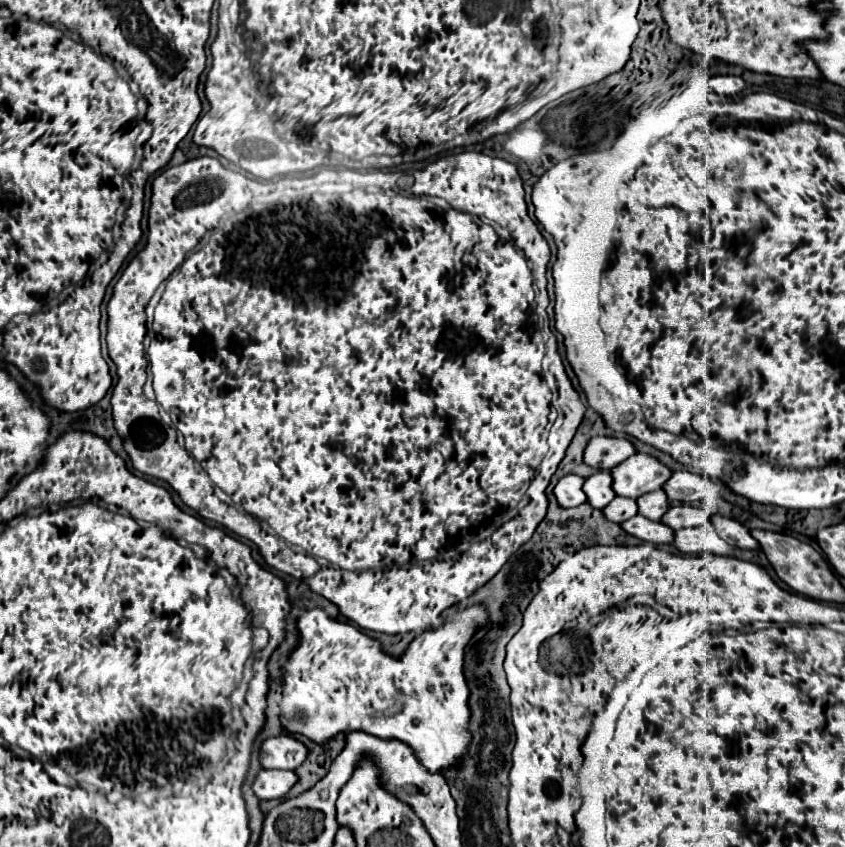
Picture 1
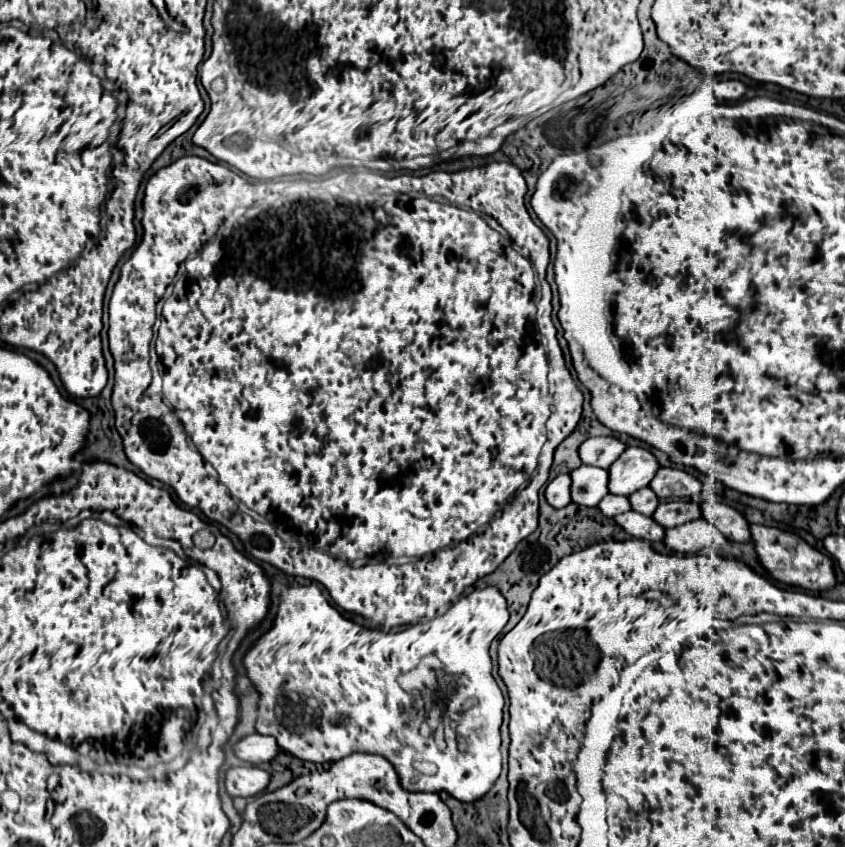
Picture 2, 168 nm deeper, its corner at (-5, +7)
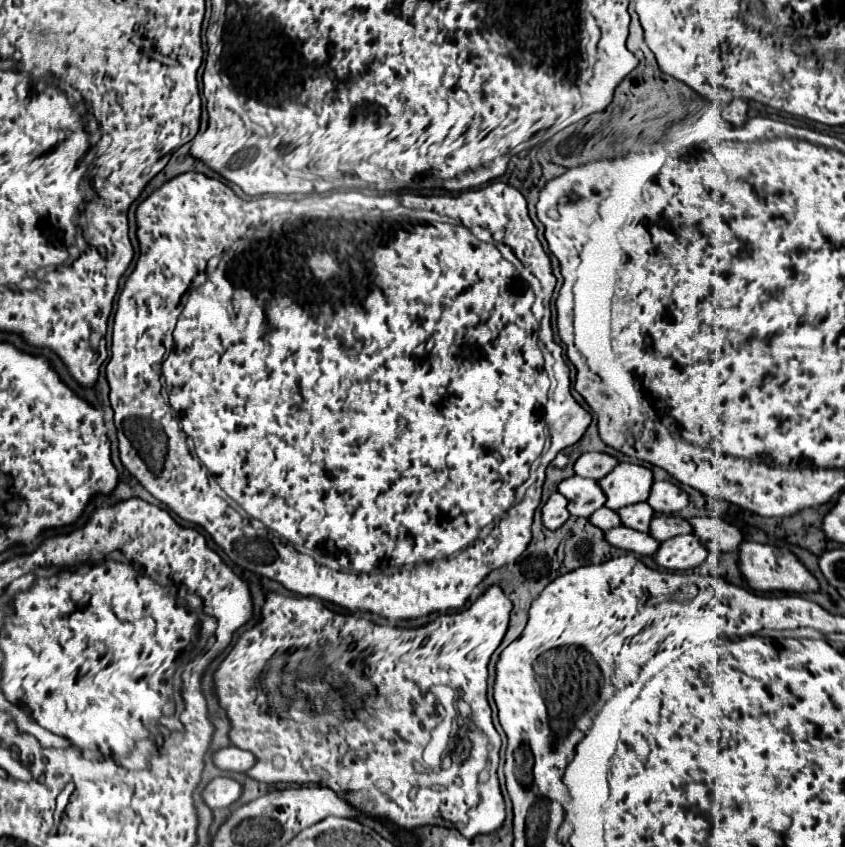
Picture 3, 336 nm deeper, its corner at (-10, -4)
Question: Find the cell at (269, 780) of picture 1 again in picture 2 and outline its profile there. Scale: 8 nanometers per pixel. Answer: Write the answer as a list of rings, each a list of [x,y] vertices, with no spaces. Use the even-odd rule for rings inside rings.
[[[230,767],[224,777],[224,791],[232,797],[252,797],[264,791],[268,773],[256,767]]]

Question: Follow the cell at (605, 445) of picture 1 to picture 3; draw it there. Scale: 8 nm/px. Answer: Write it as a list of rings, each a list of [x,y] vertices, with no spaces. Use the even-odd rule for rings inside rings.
[[[587,452],[581,454],[579,460],[575,462],[575,472],[579,476],[585,478],[593,478],[593,480],[601,480],[605,478],[615,466],[617,466],[617,458],[605,454],[605,452]]]

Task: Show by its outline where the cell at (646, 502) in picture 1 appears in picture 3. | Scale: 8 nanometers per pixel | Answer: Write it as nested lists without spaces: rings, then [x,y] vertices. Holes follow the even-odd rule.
[[[639,502],[639,504],[631,504],[627,508],[621,508],[619,516],[621,516],[625,526],[635,528],[639,532],[649,532],[649,522],[653,518],[653,508],[647,502]]]

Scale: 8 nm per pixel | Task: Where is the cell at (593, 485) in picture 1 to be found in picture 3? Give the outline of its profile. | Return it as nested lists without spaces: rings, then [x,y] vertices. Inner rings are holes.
[[[573,476],[559,484],[559,492],[569,500],[567,508],[571,516],[585,516],[589,518],[597,508],[605,506],[607,496],[601,490],[597,480]]]

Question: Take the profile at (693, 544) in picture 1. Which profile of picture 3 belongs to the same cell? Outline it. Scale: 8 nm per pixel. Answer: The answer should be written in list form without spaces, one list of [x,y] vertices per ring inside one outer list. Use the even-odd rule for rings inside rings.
[[[693,534],[675,536],[661,544],[655,562],[667,570],[689,570],[705,562],[709,550]]]

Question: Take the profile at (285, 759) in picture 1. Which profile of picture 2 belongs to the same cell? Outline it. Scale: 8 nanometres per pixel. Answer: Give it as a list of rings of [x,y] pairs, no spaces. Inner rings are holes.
[[[252,733],[252,735],[242,737],[242,739],[232,747],[232,751],[236,753],[238,759],[256,765],[256,763],[266,763],[266,761],[274,759],[280,749],[278,749],[274,737],[266,737],[266,735]]]

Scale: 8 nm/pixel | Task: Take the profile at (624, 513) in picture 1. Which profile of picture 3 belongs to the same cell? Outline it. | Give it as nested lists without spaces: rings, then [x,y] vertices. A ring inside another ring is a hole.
[[[607,506],[599,508],[597,512],[593,512],[589,520],[591,520],[595,526],[603,528],[605,532],[607,532],[607,530],[611,530],[611,528],[615,528],[615,526],[621,526],[621,524],[623,524],[623,522],[621,522],[621,518],[619,518],[619,514],[617,514],[615,510],[607,508]]]

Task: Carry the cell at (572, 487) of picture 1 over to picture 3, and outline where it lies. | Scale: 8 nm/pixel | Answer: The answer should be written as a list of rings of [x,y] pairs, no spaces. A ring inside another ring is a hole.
[[[561,492],[551,494],[551,498],[549,498],[547,504],[543,506],[543,524],[545,524],[549,530],[557,530],[567,518],[569,518],[567,498],[565,498]]]

